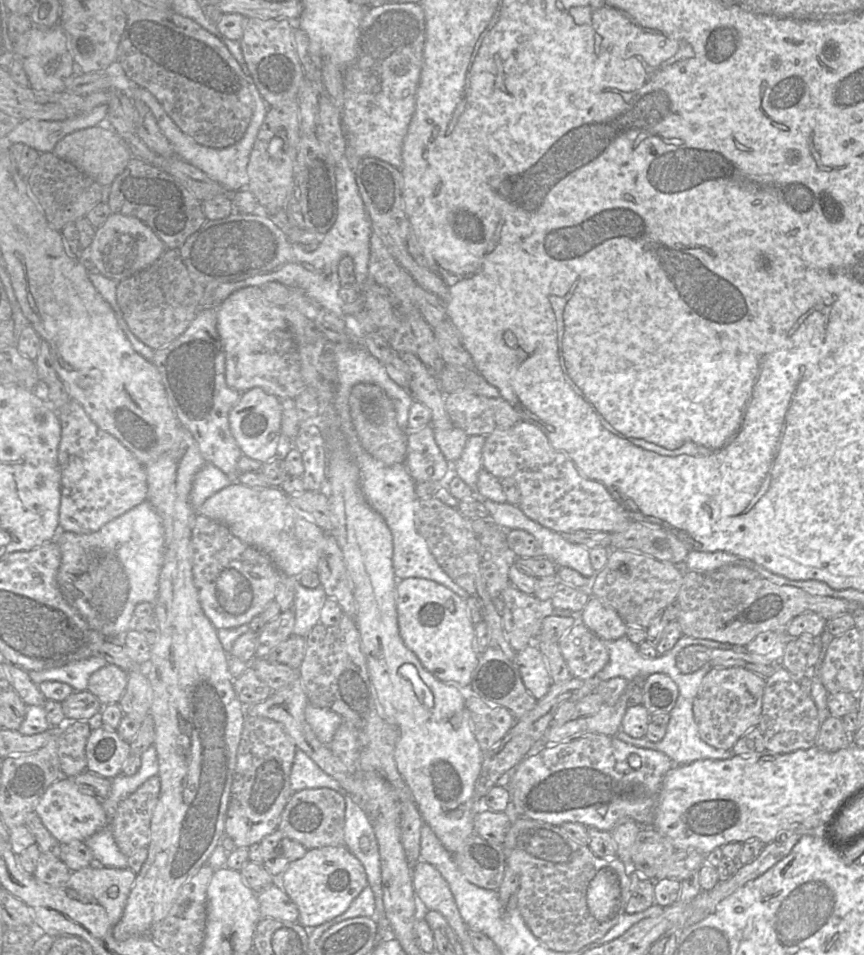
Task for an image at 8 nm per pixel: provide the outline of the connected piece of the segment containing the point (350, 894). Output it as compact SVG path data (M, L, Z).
M325 846L309 849L302 858L290 863L281 874L279 884L297 906L298 922L307 929L313 929L344 913L368 885L368 880L361 862L345 846Z

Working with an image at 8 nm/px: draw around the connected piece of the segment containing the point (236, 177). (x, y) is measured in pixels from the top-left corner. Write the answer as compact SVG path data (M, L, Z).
M248 83L248 87L253 99L253 115L251 117L250 123L242 138L235 144L225 148L211 148L200 145L192 137L183 133L174 123L174 121L168 116L163 106L159 103L155 96L145 88L135 86L131 88L130 91L124 93L132 100L141 100L150 108L159 128L171 143L177 156L200 169L211 180L219 183L228 193L234 193L247 188L249 181L247 174L247 165L249 162L250 153L253 148L258 131L266 117L266 114L268 110L272 108L262 98L259 90L257 89L257 86L253 85L252 83Z

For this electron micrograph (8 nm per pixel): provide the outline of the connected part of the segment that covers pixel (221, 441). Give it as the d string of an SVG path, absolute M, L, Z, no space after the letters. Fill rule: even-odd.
M216 308L200 309L184 333L166 346L155 350L152 362L161 375L169 403L180 424L192 434L206 463L216 466L232 482L237 482L237 465L243 454L231 433L229 414L243 392L231 388L226 382L226 355L217 330Z

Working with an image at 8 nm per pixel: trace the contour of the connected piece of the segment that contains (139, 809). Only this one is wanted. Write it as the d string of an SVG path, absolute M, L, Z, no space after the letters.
M158 775L150 777L119 803L111 828L117 846L126 857L140 848L148 847L151 819L160 789Z

